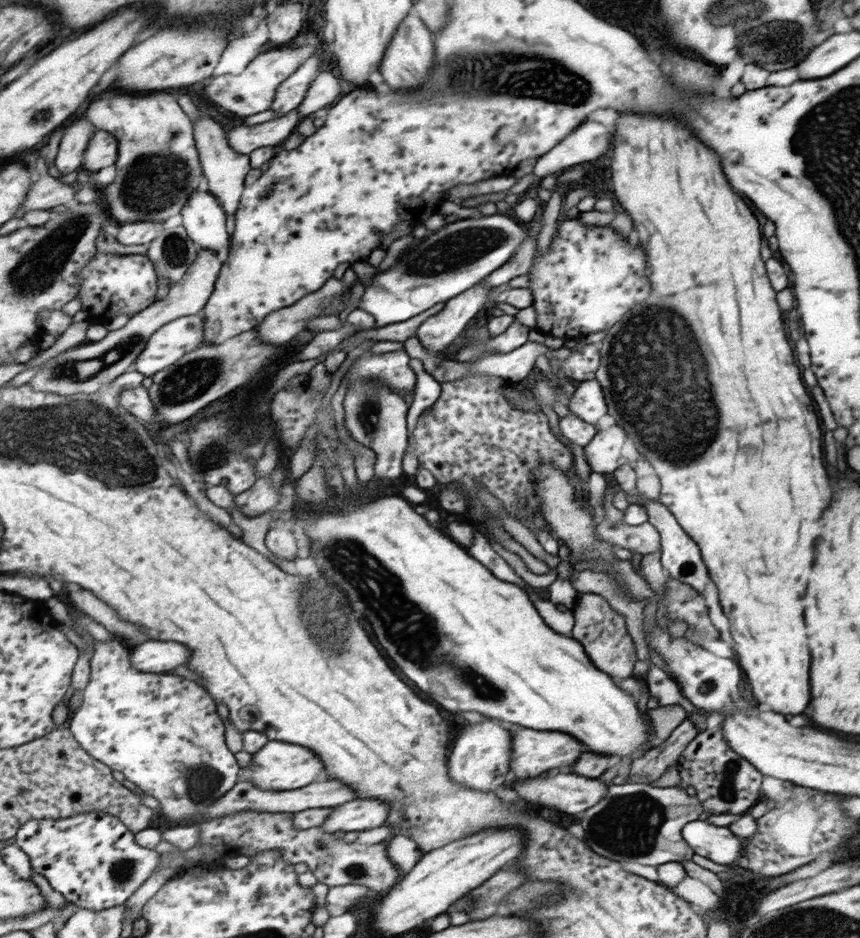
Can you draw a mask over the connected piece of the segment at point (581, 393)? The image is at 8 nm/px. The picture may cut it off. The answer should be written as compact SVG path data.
M594 379L575 383L575 392L567 404L569 412L587 424L597 424L597 420L606 414L606 404L601 388Z

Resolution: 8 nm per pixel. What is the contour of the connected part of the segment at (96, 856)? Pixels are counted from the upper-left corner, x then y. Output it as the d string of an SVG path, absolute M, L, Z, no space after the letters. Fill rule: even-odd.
M89 811L69 818L30 820L19 829L15 844L31 857L34 871L43 875L67 901L81 909L97 911L125 904L156 871L161 861L160 854L136 841L136 834L128 830L119 817L105 814L105 811Z

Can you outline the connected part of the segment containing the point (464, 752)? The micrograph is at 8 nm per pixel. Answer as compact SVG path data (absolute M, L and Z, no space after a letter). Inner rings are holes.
M479 722L467 726L455 736L453 748L451 748L451 762L449 762L449 776L455 782L465 784L465 774L467 774L467 786L473 790L495 790L497 786L503 787L503 776L509 772L507 762L509 762L509 732L499 728L495 722ZM467 762L467 768L465 768ZM471 784L485 784L485 786L471 786Z

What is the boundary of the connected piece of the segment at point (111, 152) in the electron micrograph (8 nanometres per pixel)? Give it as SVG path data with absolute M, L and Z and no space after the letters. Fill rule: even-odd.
M96 130L87 151L85 151L83 168L92 175L102 168L115 165L119 155L120 145L117 138L109 132Z

